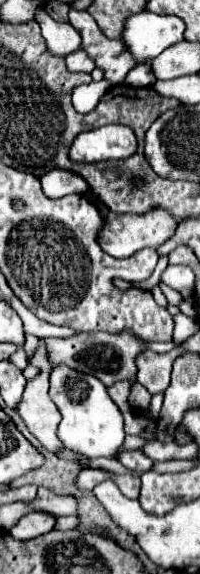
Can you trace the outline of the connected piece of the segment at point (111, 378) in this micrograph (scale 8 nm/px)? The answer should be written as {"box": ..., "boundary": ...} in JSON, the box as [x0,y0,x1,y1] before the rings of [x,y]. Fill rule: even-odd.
{"box":[46,330,148,386],"boundary":[[[124,330],[118,334],[112,332],[80,332],[70,338],[46,338],[48,344],[48,356],[52,364],[66,364],[70,368],[76,368],[84,374],[98,376],[106,386],[112,386],[116,380],[132,380],[136,378],[136,356],[146,350],[148,342],[136,336],[132,330]]]}

